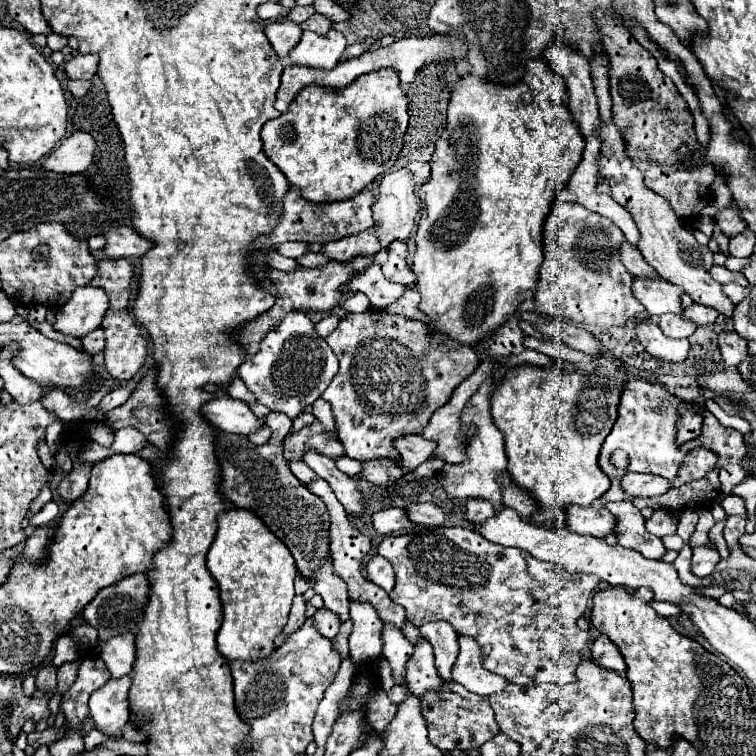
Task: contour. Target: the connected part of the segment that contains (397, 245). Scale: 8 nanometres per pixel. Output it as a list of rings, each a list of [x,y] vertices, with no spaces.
[[[392,241],[388,245],[388,259],[382,265],[382,273],[386,279],[390,279],[392,283],[400,283],[400,285],[412,285],[416,281],[416,275],[412,273],[412,269],[406,263],[406,241]]]

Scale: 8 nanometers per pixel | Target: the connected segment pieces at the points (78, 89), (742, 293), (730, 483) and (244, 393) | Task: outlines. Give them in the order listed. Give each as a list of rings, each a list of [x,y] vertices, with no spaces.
[[[68,81],[68,89],[74,97],[84,97],[90,87],[92,87],[92,81]]]
[[[728,283],[728,285],[724,285],[722,289],[724,289],[724,293],[726,293],[734,303],[740,303],[740,301],[750,293],[748,287],[740,287],[740,285],[736,285],[736,283]]]
[[[724,465],[720,469],[720,483],[722,483],[722,493],[730,495],[732,489],[742,483],[748,477],[748,473],[744,471],[742,465]]]
[[[236,377],[236,379],[232,381],[228,395],[230,395],[230,397],[234,397],[234,399],[244,399],[246,403],[254,403],[254,405],[258,403],[258,401],[256,401],[256,397],[254,397],[254,393],[246,387],[246,383],[244,383],[240,377]]]

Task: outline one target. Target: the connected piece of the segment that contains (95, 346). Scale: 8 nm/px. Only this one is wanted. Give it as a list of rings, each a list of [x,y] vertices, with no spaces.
[[[98,327],[94,331],[90,331],[86,337],[82,337],[82,345],[84,345],[84,351],[90,353],[90,355],[96,355],[98,351],[104,349],[106,345],[106,339],[104,339],[104,329]]]

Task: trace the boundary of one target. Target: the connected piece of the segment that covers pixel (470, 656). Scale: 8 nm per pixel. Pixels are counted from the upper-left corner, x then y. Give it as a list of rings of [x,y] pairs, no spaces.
[[[458,635],[458,659],[452,667],[452,681],[464,685],[472,693],[492,695],[508,685],[508,681],[496,673],[490,673],[482,665],[482,649],[470,635]]]

